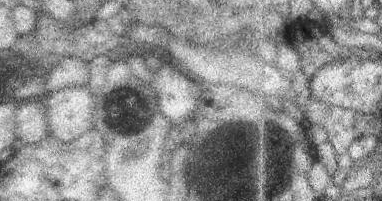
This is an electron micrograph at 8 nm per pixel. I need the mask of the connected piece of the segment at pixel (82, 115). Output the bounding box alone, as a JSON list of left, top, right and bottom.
[42,86,96,143]

